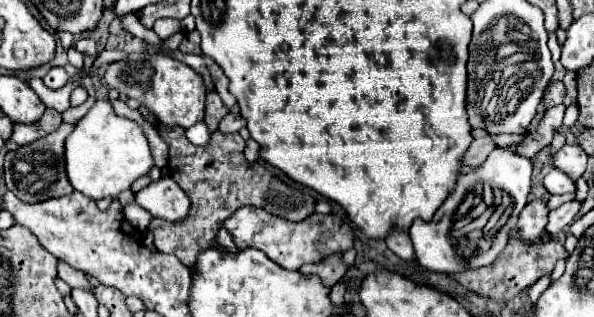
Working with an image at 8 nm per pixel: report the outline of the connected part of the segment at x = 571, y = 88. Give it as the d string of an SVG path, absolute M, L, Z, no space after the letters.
M566 71L564 75L564 87L566 87L566 97L564 97L564 105L568 107L570 103L576 103L576 73L574 71Z

